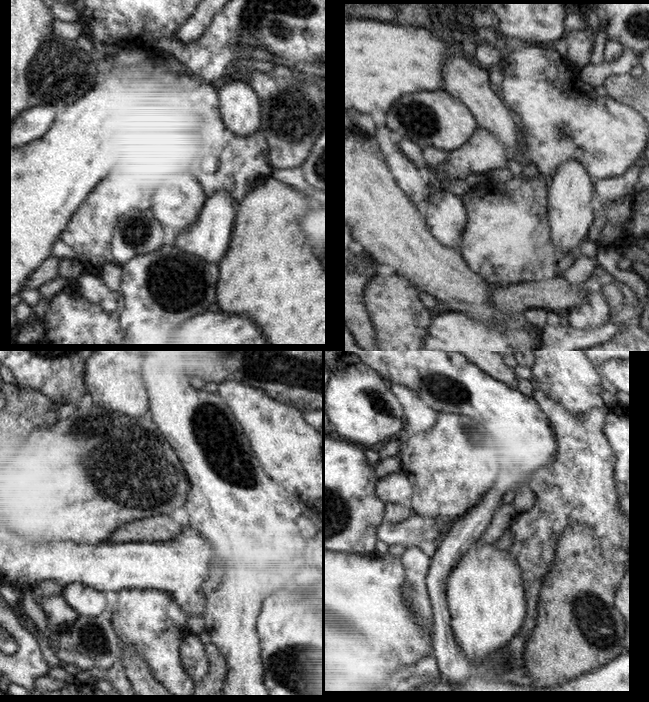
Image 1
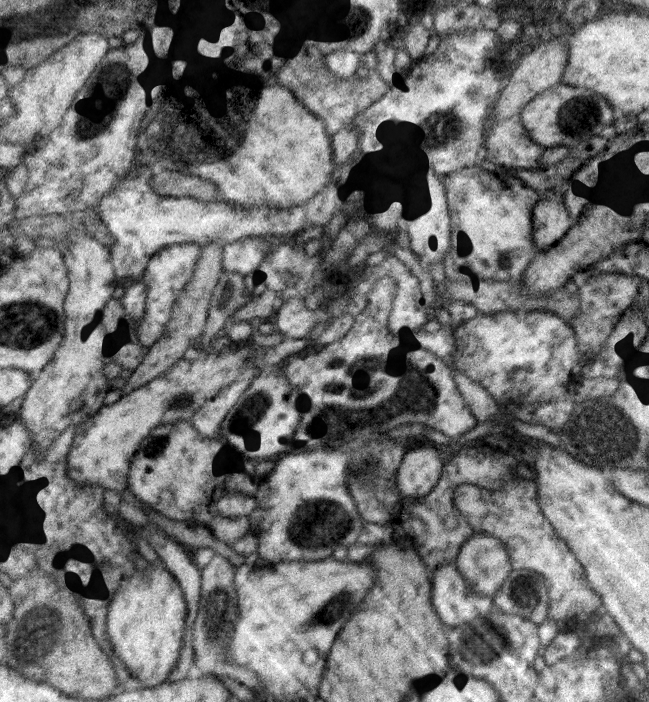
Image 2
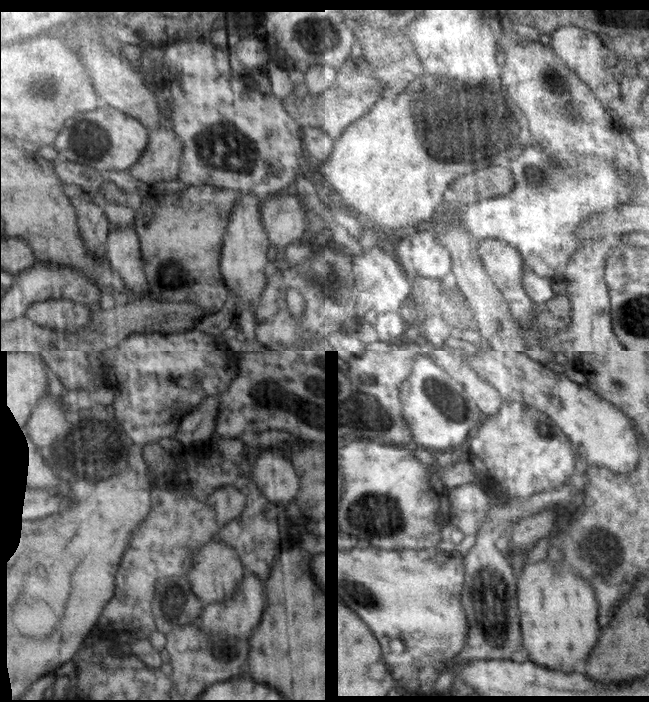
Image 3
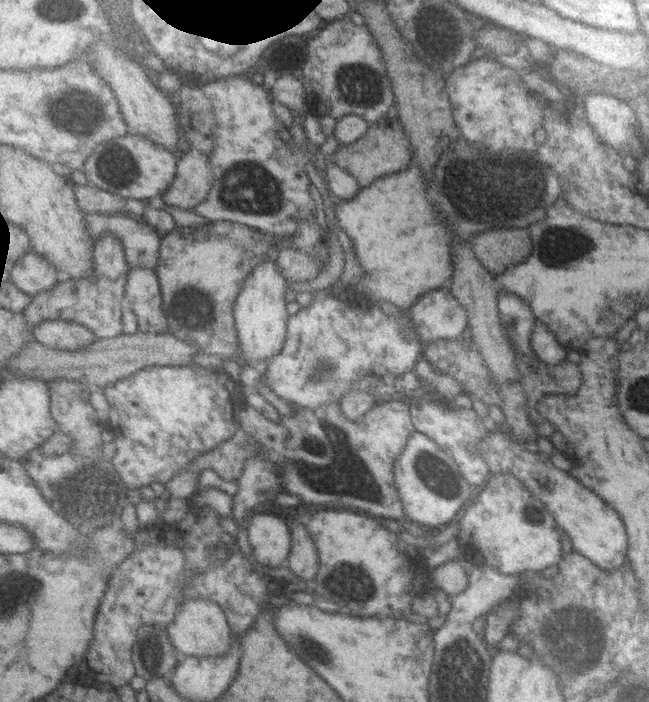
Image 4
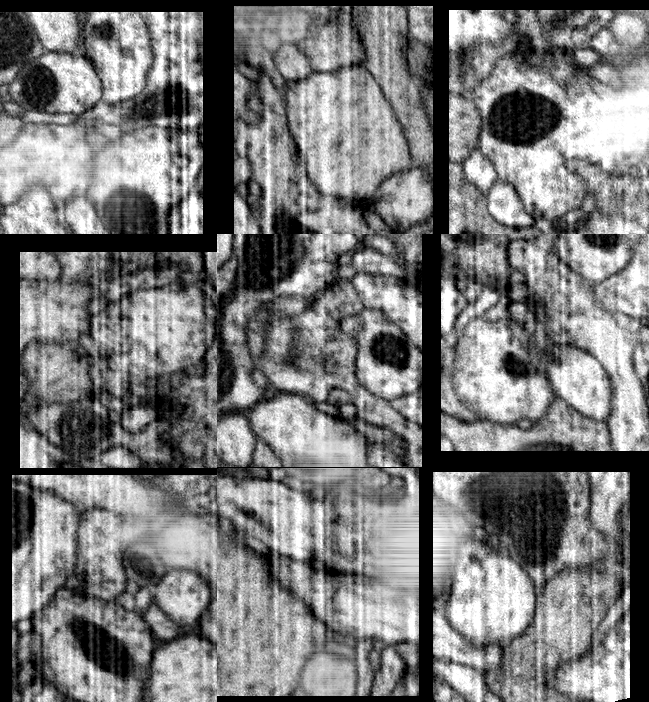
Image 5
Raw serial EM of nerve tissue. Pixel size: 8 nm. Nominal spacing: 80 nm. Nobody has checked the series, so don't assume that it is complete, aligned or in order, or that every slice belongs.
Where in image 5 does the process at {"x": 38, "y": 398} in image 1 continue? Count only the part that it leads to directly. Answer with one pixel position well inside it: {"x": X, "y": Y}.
{"x": 333, "y": 43}

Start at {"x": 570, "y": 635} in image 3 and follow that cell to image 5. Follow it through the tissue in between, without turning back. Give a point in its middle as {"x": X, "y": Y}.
{"x": 492, "y": 601}

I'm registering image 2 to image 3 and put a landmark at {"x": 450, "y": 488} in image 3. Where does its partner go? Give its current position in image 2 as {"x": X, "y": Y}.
{"x": 253, "y": 500}

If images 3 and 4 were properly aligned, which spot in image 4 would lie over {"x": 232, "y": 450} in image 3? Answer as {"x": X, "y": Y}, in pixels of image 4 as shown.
{"x": 229, "y": 502}

